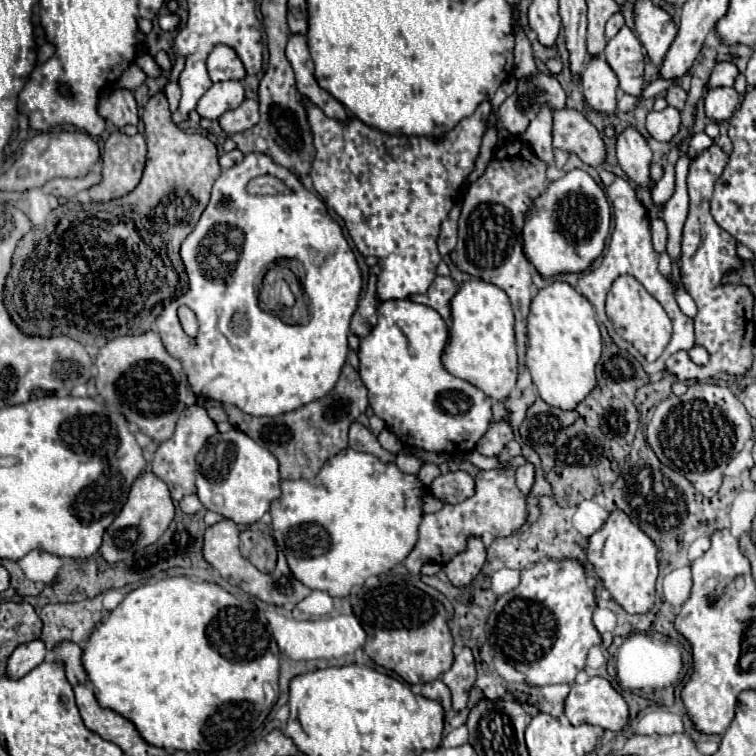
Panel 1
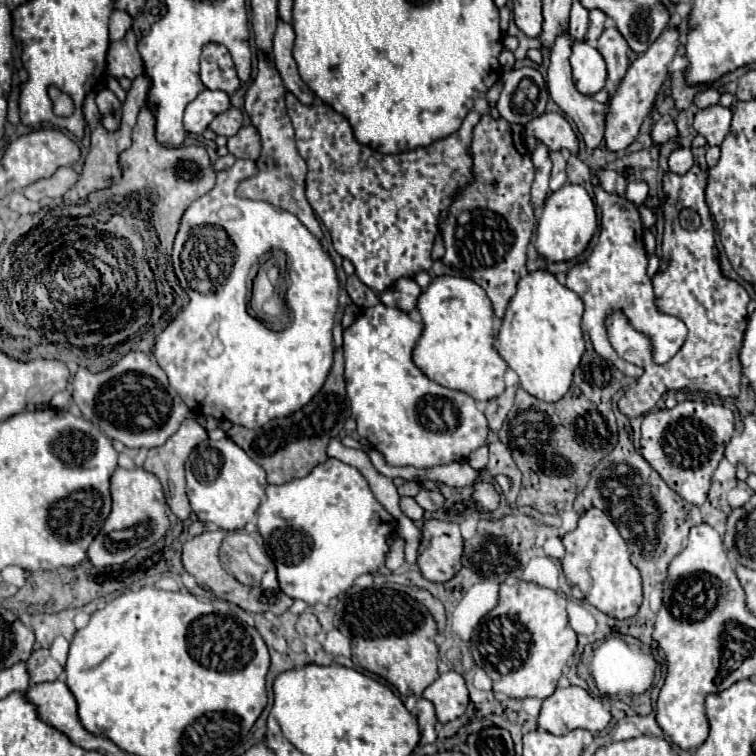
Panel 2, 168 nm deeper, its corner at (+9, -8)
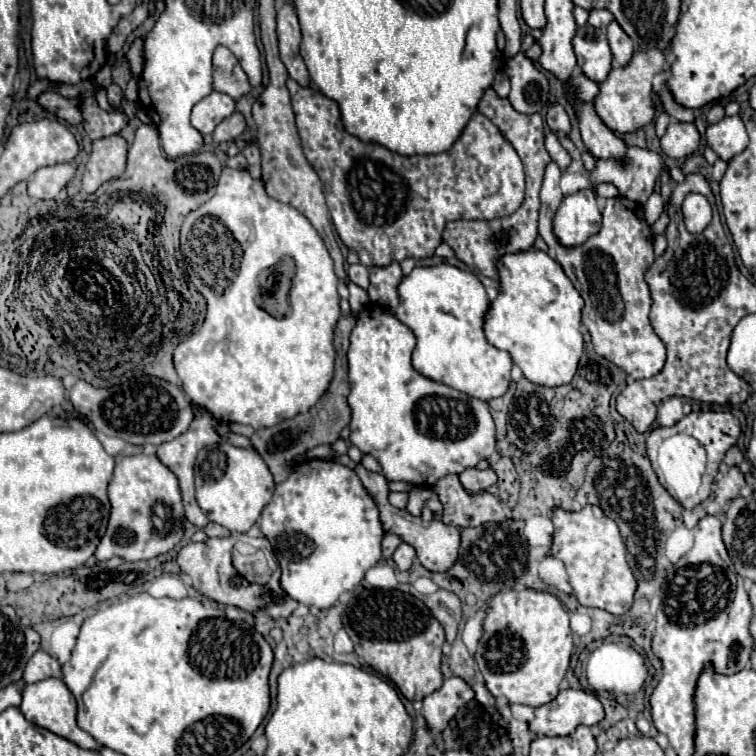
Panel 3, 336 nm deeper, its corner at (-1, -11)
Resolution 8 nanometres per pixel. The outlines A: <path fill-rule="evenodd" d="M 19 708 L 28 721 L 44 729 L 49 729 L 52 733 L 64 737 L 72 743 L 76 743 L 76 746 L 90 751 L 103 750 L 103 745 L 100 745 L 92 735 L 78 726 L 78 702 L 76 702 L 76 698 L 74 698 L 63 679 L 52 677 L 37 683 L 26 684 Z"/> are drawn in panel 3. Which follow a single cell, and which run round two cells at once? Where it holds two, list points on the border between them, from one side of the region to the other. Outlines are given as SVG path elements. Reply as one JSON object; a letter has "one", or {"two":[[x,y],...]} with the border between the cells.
{"A":"one"}

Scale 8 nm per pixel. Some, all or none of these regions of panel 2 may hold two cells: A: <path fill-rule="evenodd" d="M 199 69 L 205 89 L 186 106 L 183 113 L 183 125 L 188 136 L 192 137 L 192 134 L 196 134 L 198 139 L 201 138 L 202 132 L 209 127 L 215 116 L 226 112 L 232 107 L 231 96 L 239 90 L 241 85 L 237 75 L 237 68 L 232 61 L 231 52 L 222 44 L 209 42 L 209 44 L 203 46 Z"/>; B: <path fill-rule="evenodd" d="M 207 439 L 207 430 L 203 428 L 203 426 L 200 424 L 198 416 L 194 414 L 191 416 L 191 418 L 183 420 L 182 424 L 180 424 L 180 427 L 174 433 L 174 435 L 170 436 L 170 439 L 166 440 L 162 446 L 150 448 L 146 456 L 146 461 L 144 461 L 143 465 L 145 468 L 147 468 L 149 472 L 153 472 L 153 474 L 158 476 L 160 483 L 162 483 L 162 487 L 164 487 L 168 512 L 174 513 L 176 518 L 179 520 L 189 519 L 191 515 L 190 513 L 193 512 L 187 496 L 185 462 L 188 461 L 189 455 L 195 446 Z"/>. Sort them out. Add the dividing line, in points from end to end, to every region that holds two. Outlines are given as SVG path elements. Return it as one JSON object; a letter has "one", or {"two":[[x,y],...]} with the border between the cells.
{"A":{"two":[[205,89],[221,89],[230,97]]},"B":"one"}

